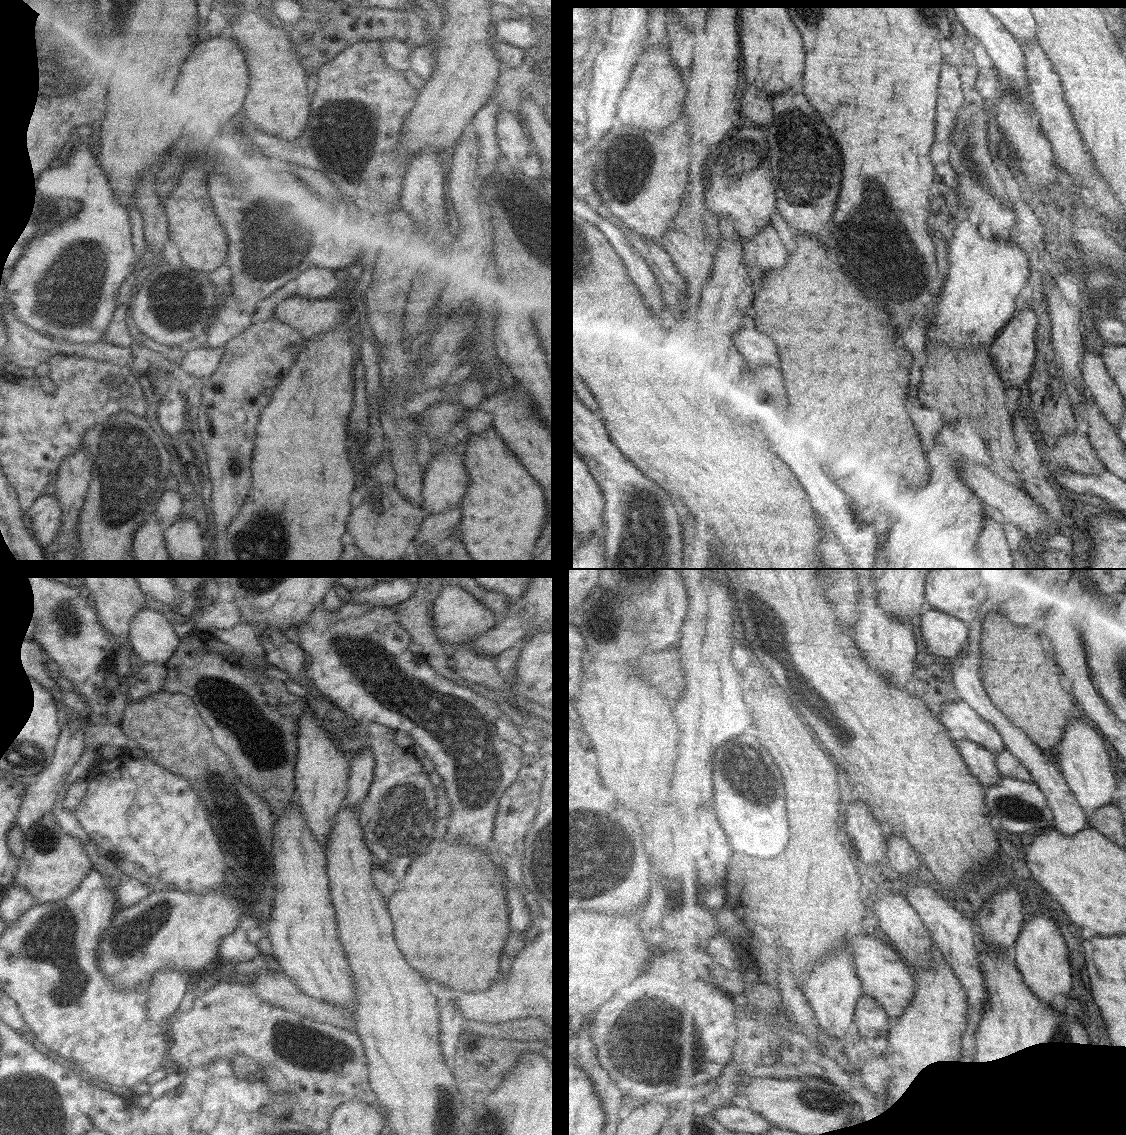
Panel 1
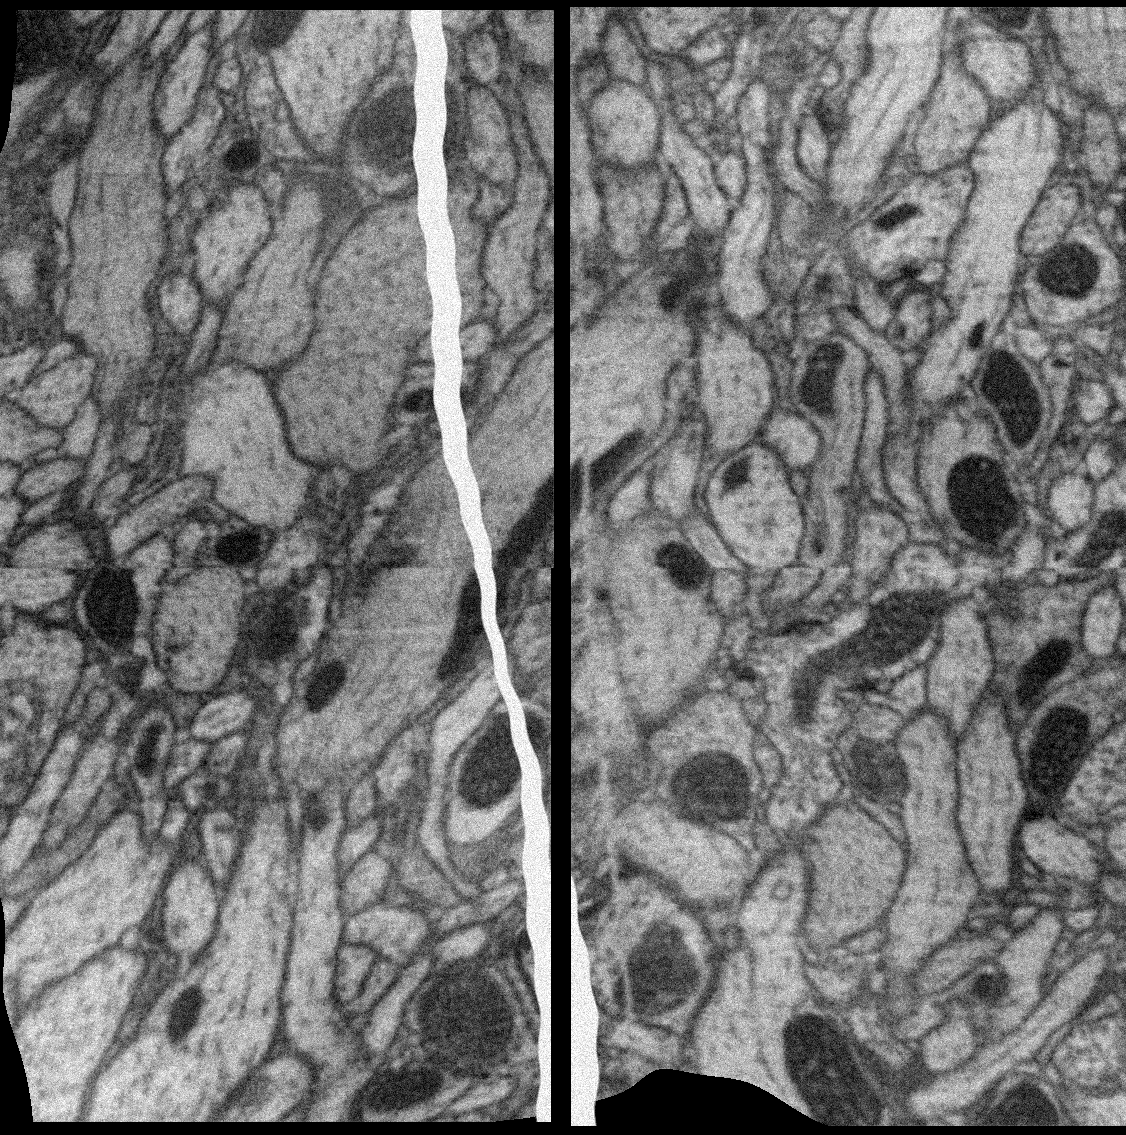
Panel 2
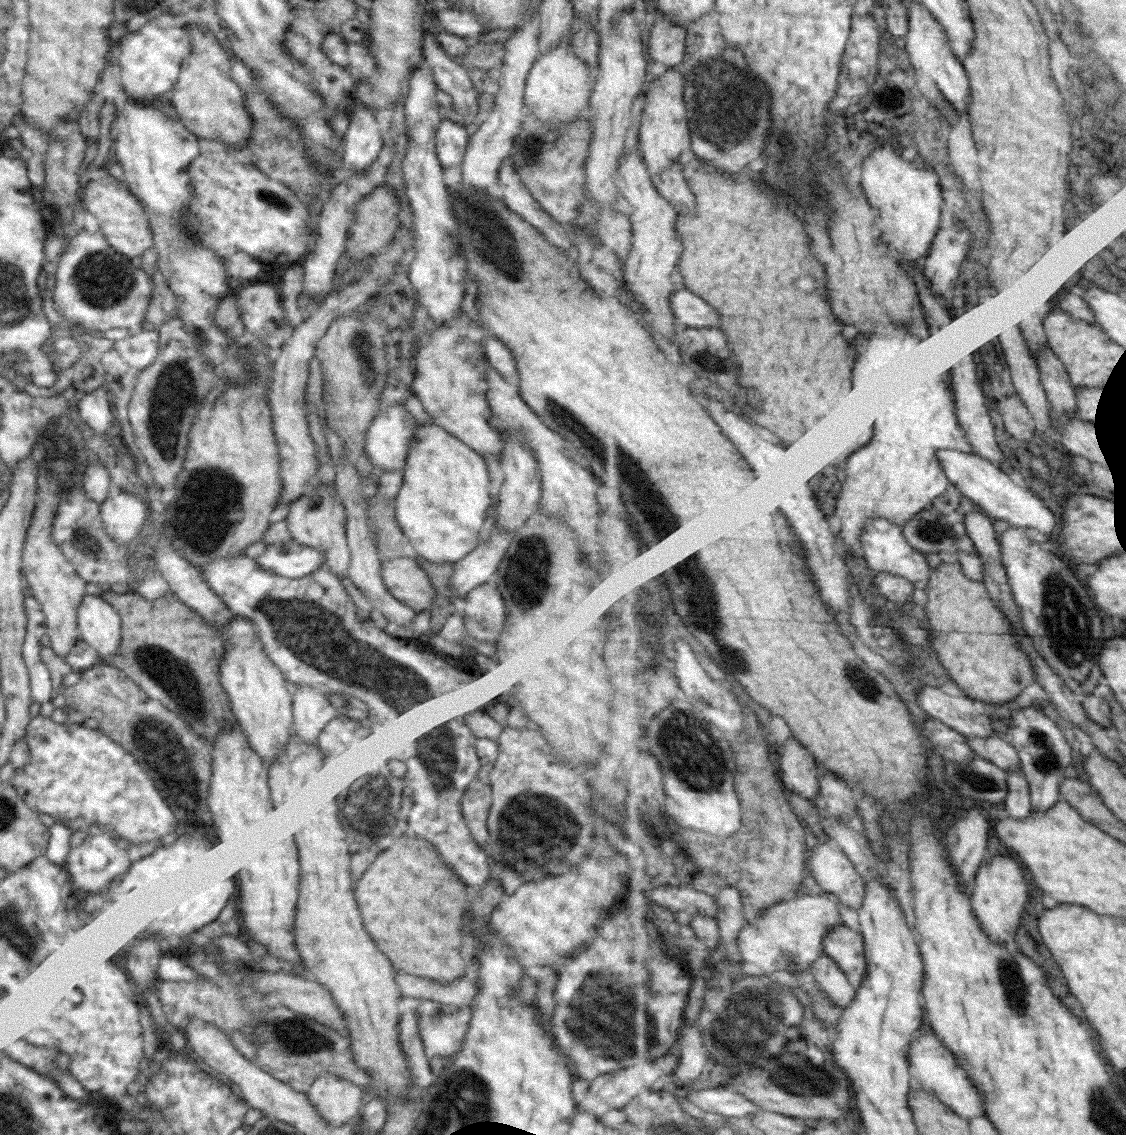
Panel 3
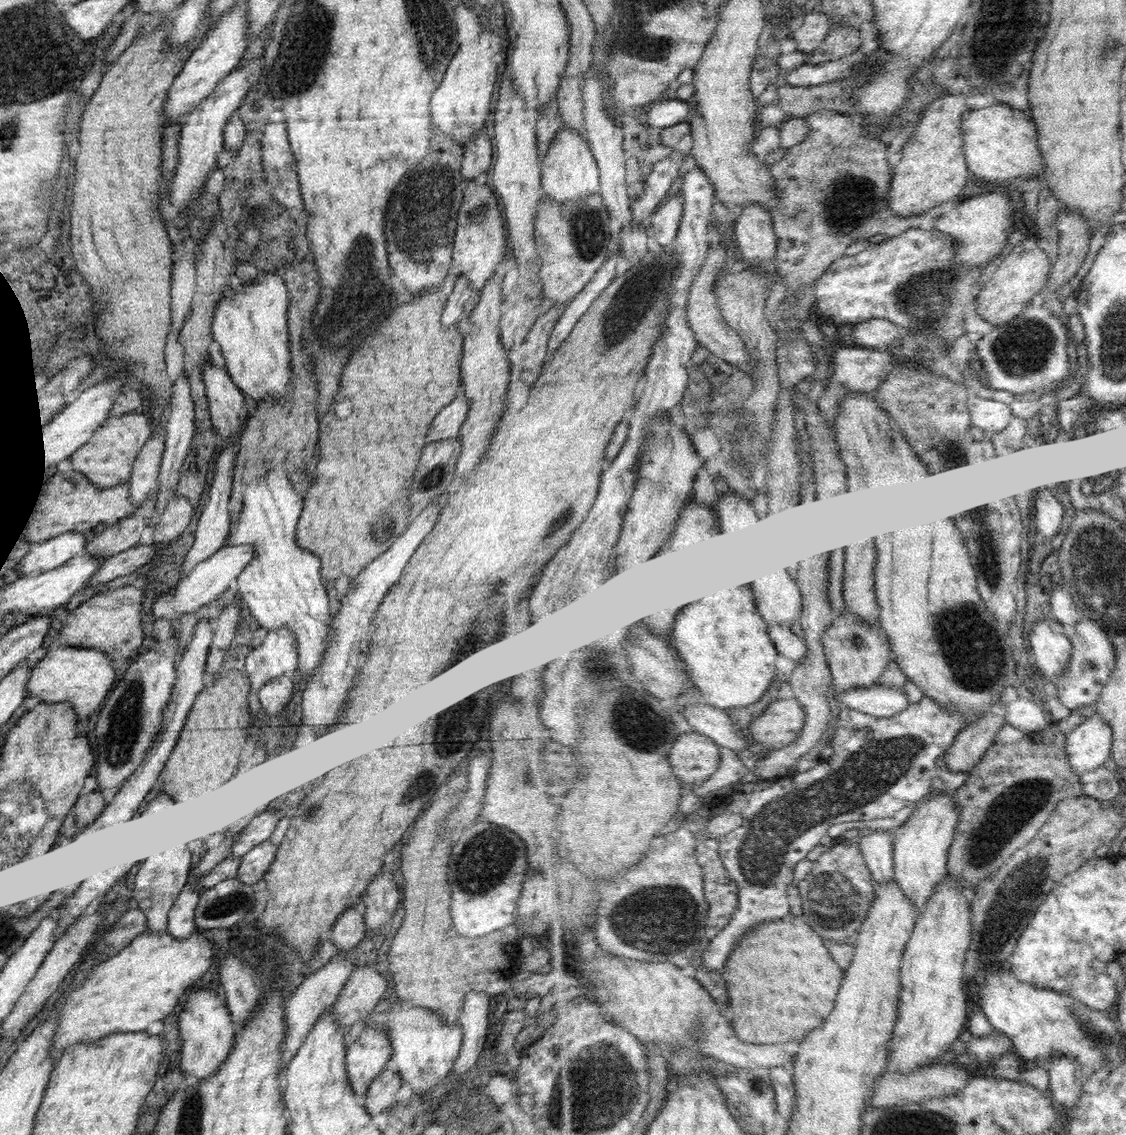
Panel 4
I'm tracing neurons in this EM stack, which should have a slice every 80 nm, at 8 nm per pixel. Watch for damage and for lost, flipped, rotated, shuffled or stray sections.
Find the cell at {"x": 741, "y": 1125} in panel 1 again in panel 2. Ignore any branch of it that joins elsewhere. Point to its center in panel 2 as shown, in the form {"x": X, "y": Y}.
{"x": 485, "y": 1094}

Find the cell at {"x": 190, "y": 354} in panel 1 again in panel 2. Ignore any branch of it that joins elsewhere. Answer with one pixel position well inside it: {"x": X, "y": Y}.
{"x": 1036, "y": 345}

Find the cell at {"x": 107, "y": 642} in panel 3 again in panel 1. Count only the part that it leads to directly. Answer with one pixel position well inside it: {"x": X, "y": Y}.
{"x": 151, "y": 636}

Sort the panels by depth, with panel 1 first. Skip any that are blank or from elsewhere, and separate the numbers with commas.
1, 4, 3, 2

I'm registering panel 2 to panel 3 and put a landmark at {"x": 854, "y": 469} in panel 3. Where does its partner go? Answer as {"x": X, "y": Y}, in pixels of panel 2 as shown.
{"x": 313, "y": 484}

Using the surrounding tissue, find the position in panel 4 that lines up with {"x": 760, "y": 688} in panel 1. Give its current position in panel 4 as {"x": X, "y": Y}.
{"x": 463, "y": 783}

